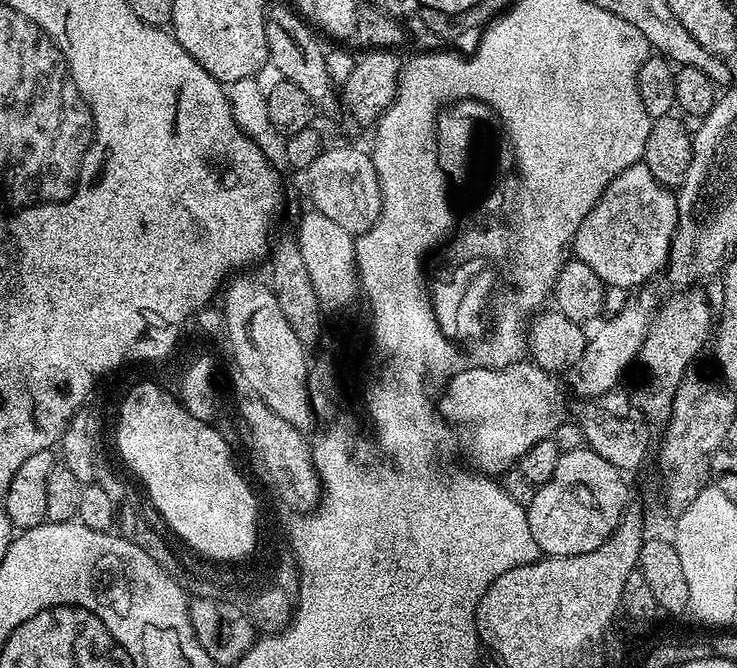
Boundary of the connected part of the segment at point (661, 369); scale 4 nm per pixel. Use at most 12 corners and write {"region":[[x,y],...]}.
{"region":[[700,290],[655,309],[634,404],[667,422],[678,386],[714,332]]}

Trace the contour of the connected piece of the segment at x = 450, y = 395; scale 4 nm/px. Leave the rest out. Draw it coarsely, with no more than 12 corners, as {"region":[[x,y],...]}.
{"region":[[534,362],[464,366],[438,411],[468,428],[475,471],[503,477],[569,419]]}

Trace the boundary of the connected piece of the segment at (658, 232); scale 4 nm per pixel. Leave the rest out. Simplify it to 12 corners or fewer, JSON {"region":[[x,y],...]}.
{"region":[[635,164],[575,232],[605,286],[668,267],[677,193]]}

